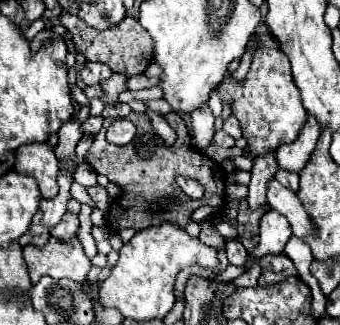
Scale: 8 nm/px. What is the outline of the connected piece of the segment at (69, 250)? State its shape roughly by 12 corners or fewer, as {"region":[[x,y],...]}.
{"region":[[78,239],[24,247],[34,285],[44,275],[84,283],[92,267]]}

